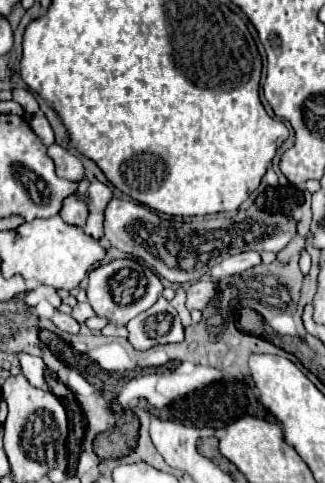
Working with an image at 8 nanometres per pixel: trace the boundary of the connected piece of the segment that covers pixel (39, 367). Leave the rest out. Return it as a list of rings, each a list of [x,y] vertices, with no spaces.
[[[20,354],[18,360],[20,360],[22,374],[28,378],[30,386],[48,388],[48,386],[46,386],[46,380],[44,380],[44,362],[42,362],[42,358],[30,356],[30,354]]]

